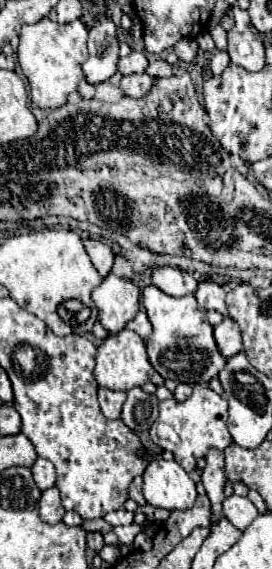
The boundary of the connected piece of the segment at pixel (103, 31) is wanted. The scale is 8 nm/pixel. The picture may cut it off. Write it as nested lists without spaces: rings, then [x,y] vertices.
[[[99,18],[89,32],[89,58],[83,64],[85,80],[93,86],[107,82],[117,72],[117,54],[117,26],[109,18]]]

